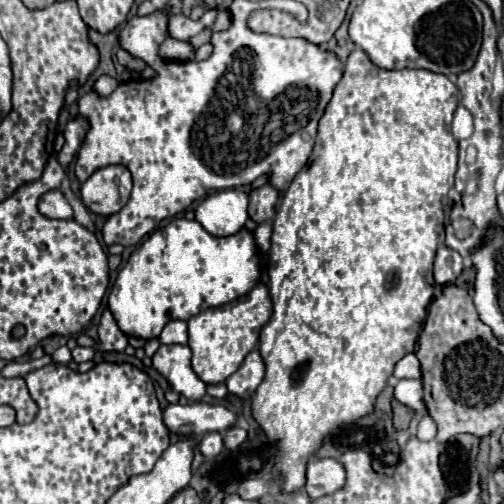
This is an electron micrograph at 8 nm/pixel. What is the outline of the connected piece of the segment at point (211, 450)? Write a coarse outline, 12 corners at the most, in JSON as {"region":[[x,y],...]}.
{"region":[[209,432],[203,436],[199,450],[205,458],[223,452],[223,434]]}

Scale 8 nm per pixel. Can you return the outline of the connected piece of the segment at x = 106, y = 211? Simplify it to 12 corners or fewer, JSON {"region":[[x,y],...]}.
{"region":[[107,166],[81,186],[95,214],[119,212],[131,194],[131,172]]}

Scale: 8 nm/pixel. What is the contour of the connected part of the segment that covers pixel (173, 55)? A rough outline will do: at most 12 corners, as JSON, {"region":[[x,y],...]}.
{"region":[[167,38],[159,56],[167,60],[191,60],[193,48],[187,42]]}

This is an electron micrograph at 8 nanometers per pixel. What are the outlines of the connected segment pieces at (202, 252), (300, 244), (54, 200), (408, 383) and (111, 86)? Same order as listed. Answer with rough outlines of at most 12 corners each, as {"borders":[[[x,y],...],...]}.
{"borders":[[[245,228],[155,230],[119,272],[125,336],[223,306],[259,282]],[[347,58],[279,202],[253,416],[283,492],[413,352],[447,76]],[[61,190],[39,200],[47,218],[73,220],[73,208]],[[399,380],[395,398],[425,416],[421,380]],[[101,76],[93,84],[93,92],[109,96],[117,86],[115,78]]]}

